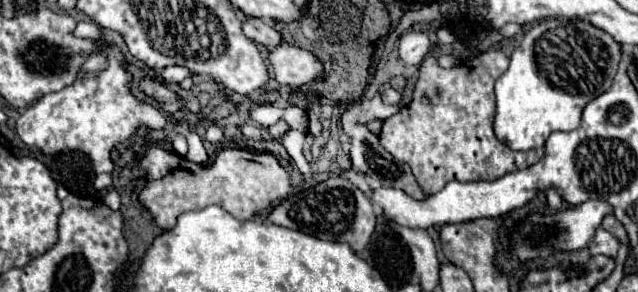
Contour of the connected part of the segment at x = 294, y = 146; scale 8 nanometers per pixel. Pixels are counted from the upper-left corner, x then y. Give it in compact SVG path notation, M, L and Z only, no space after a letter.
M289 130L281 140L287 154L295 160L299 172L303 174L305 182L309 182L311 180L311 168L309 168L309 162L305 160L305 156L303 156L303 142L305 142L305 134L299 132L299 130Z

